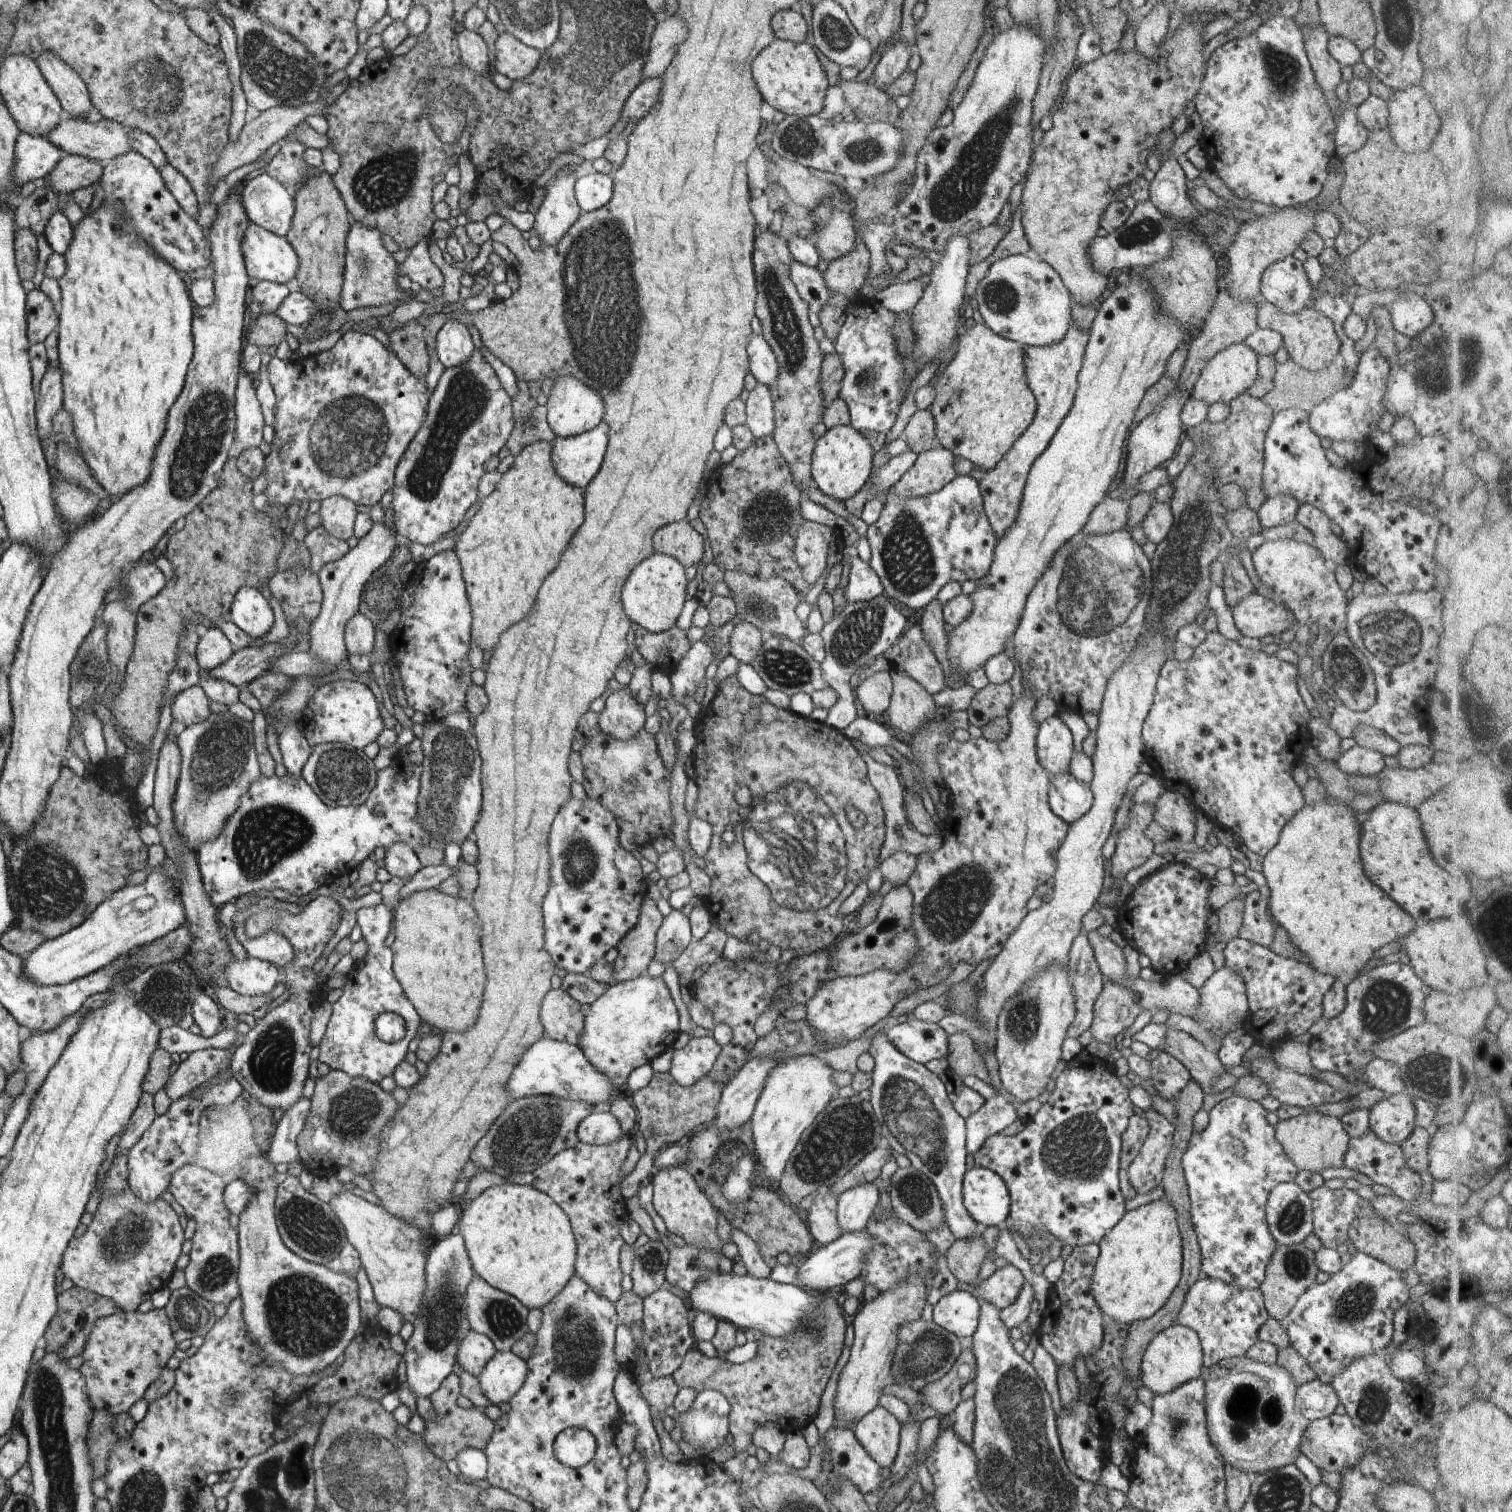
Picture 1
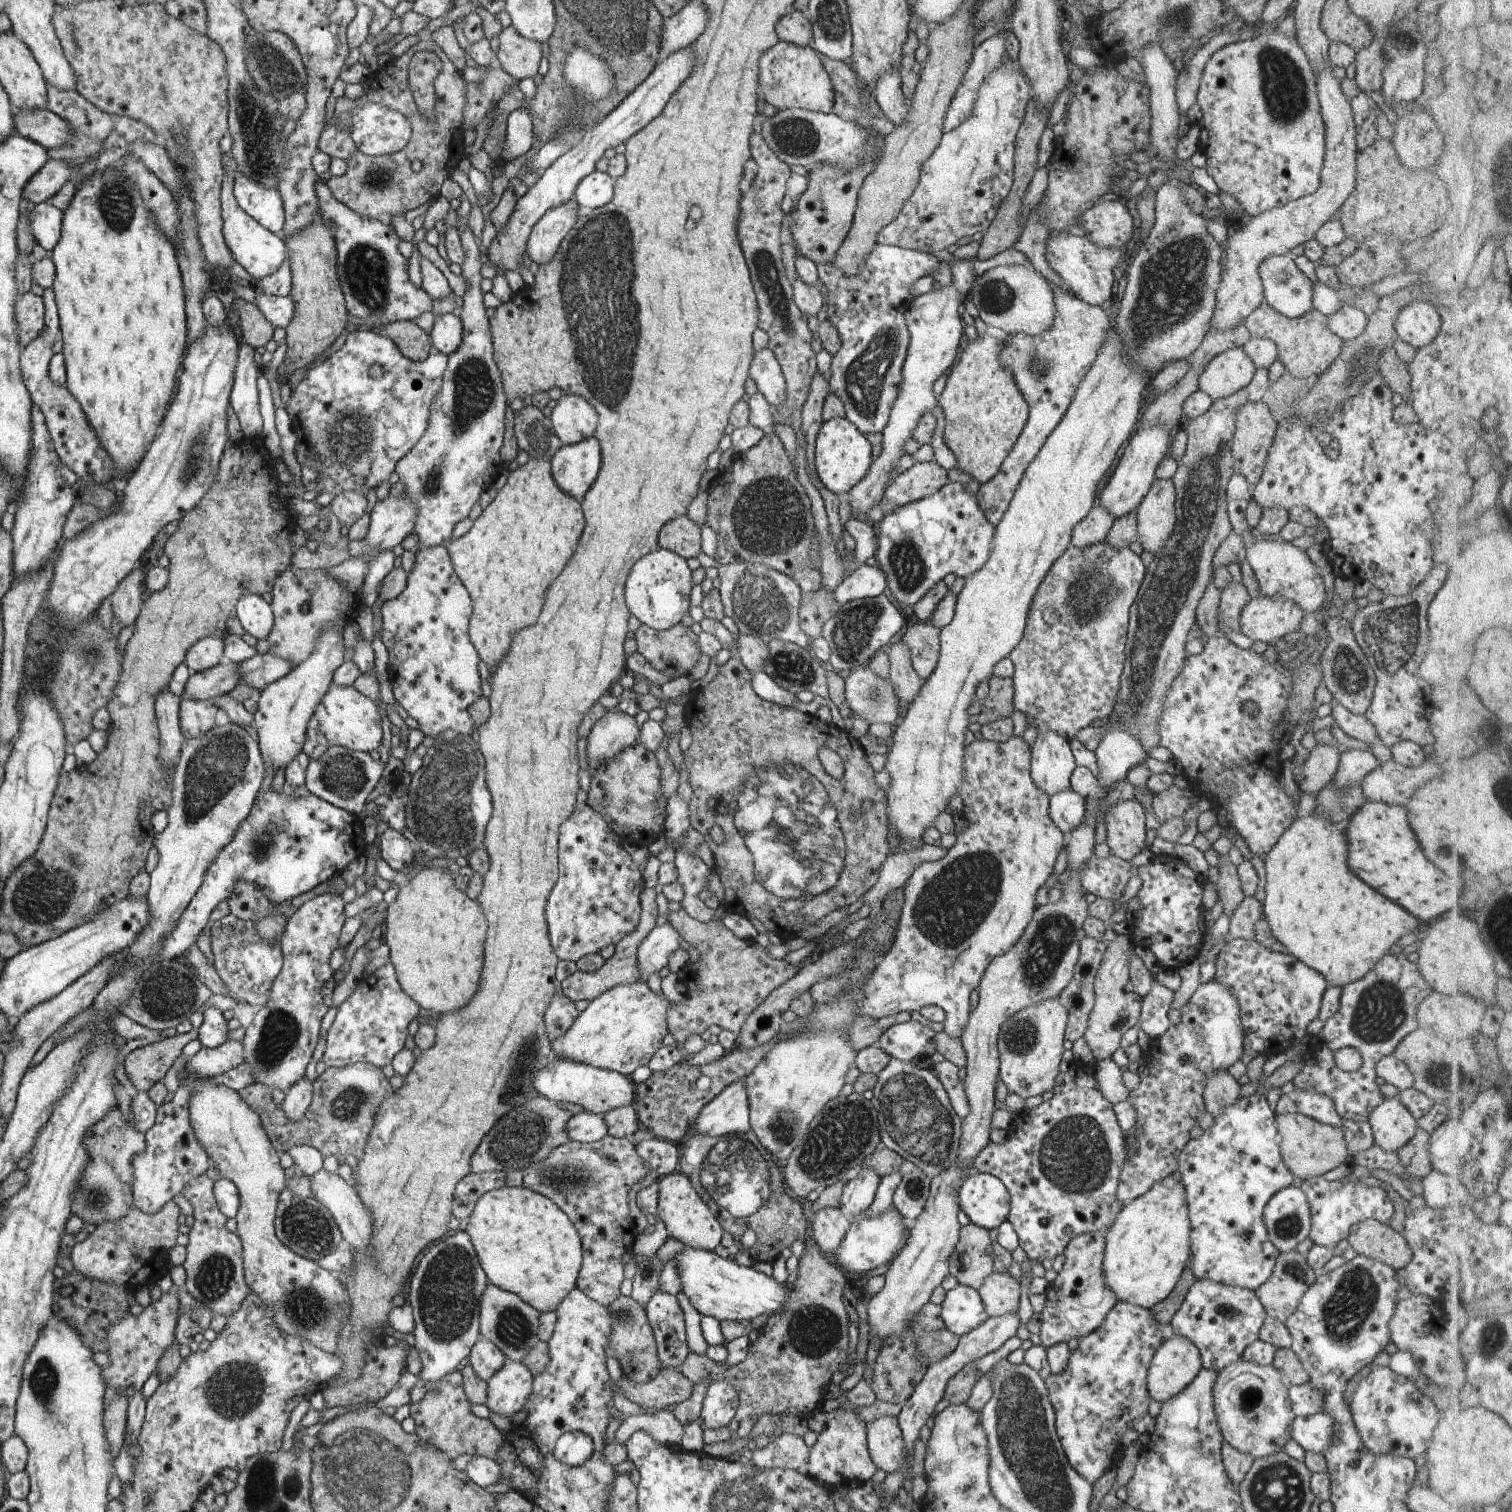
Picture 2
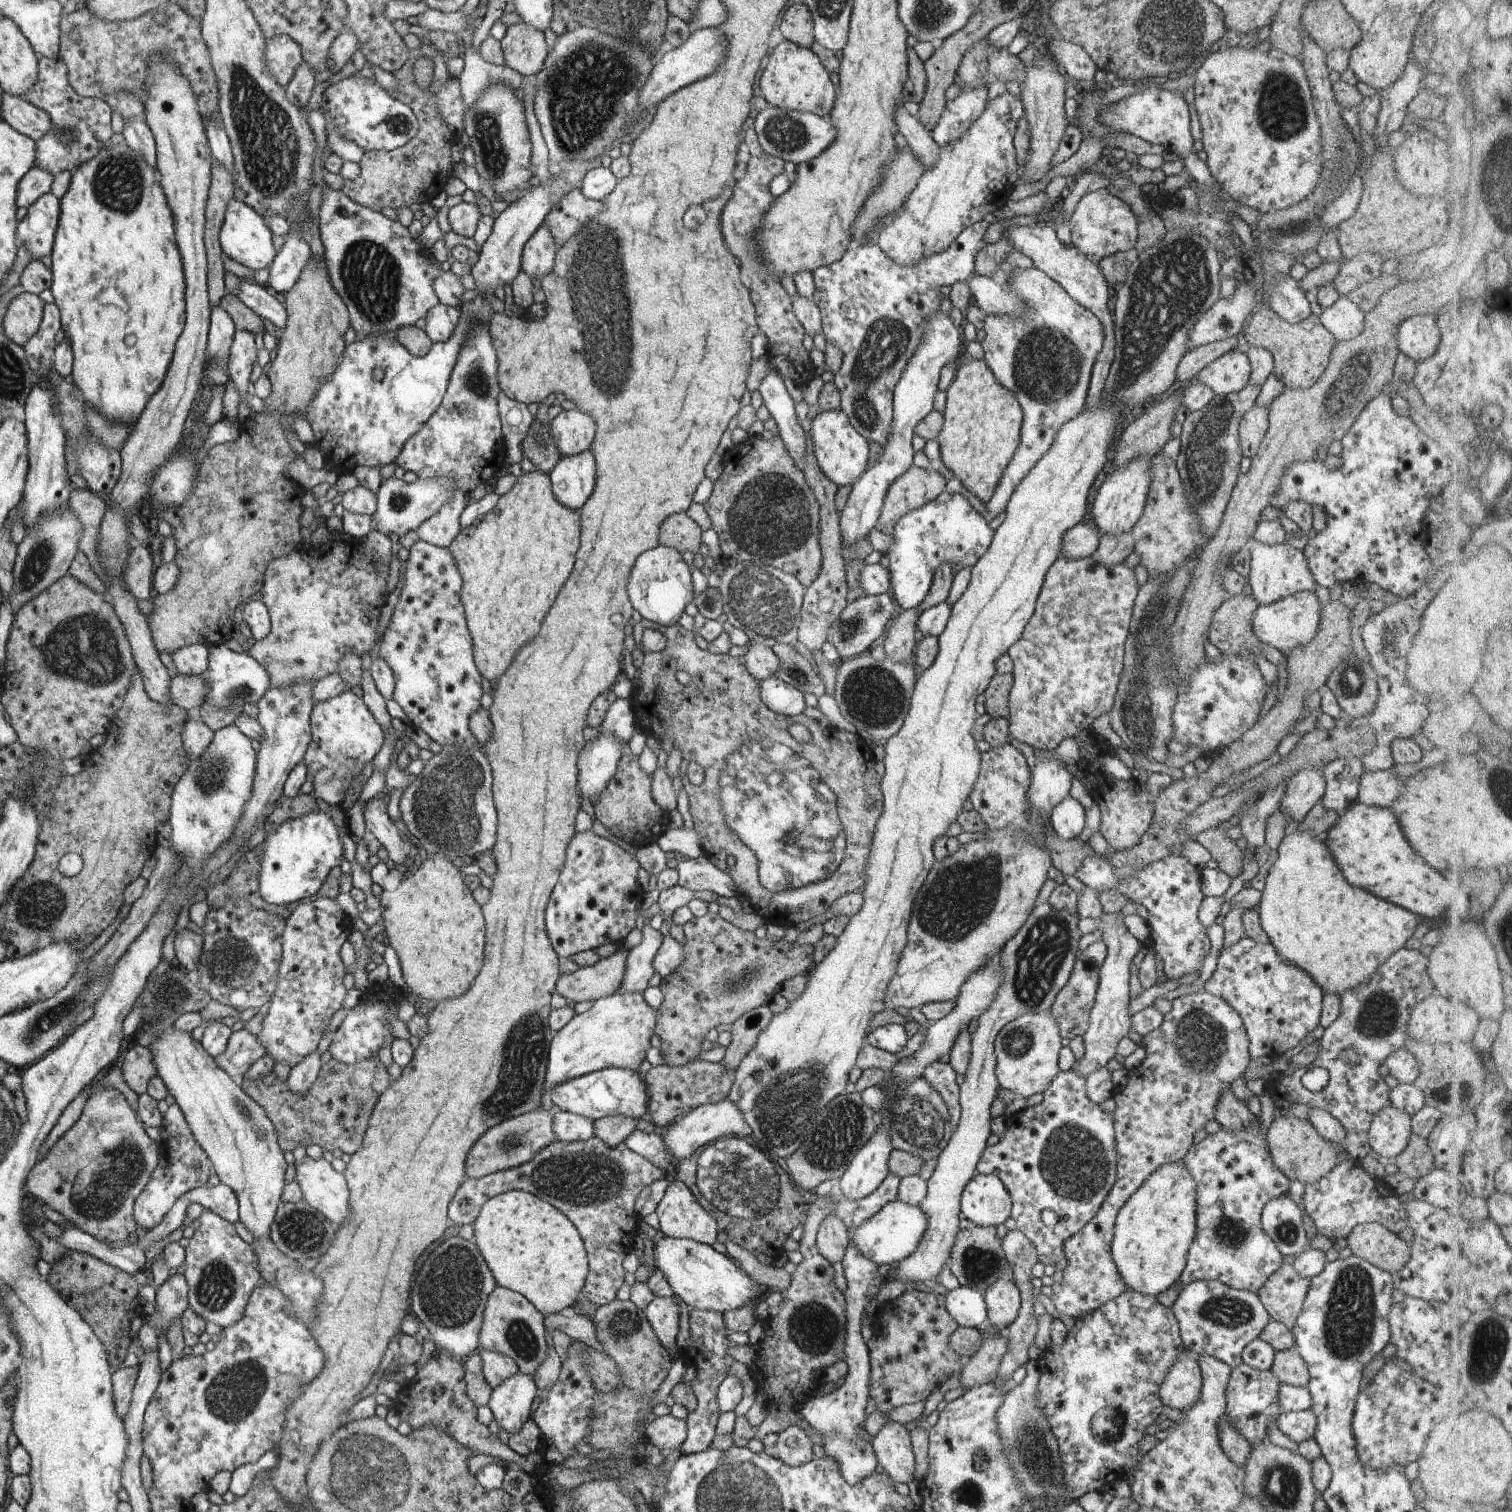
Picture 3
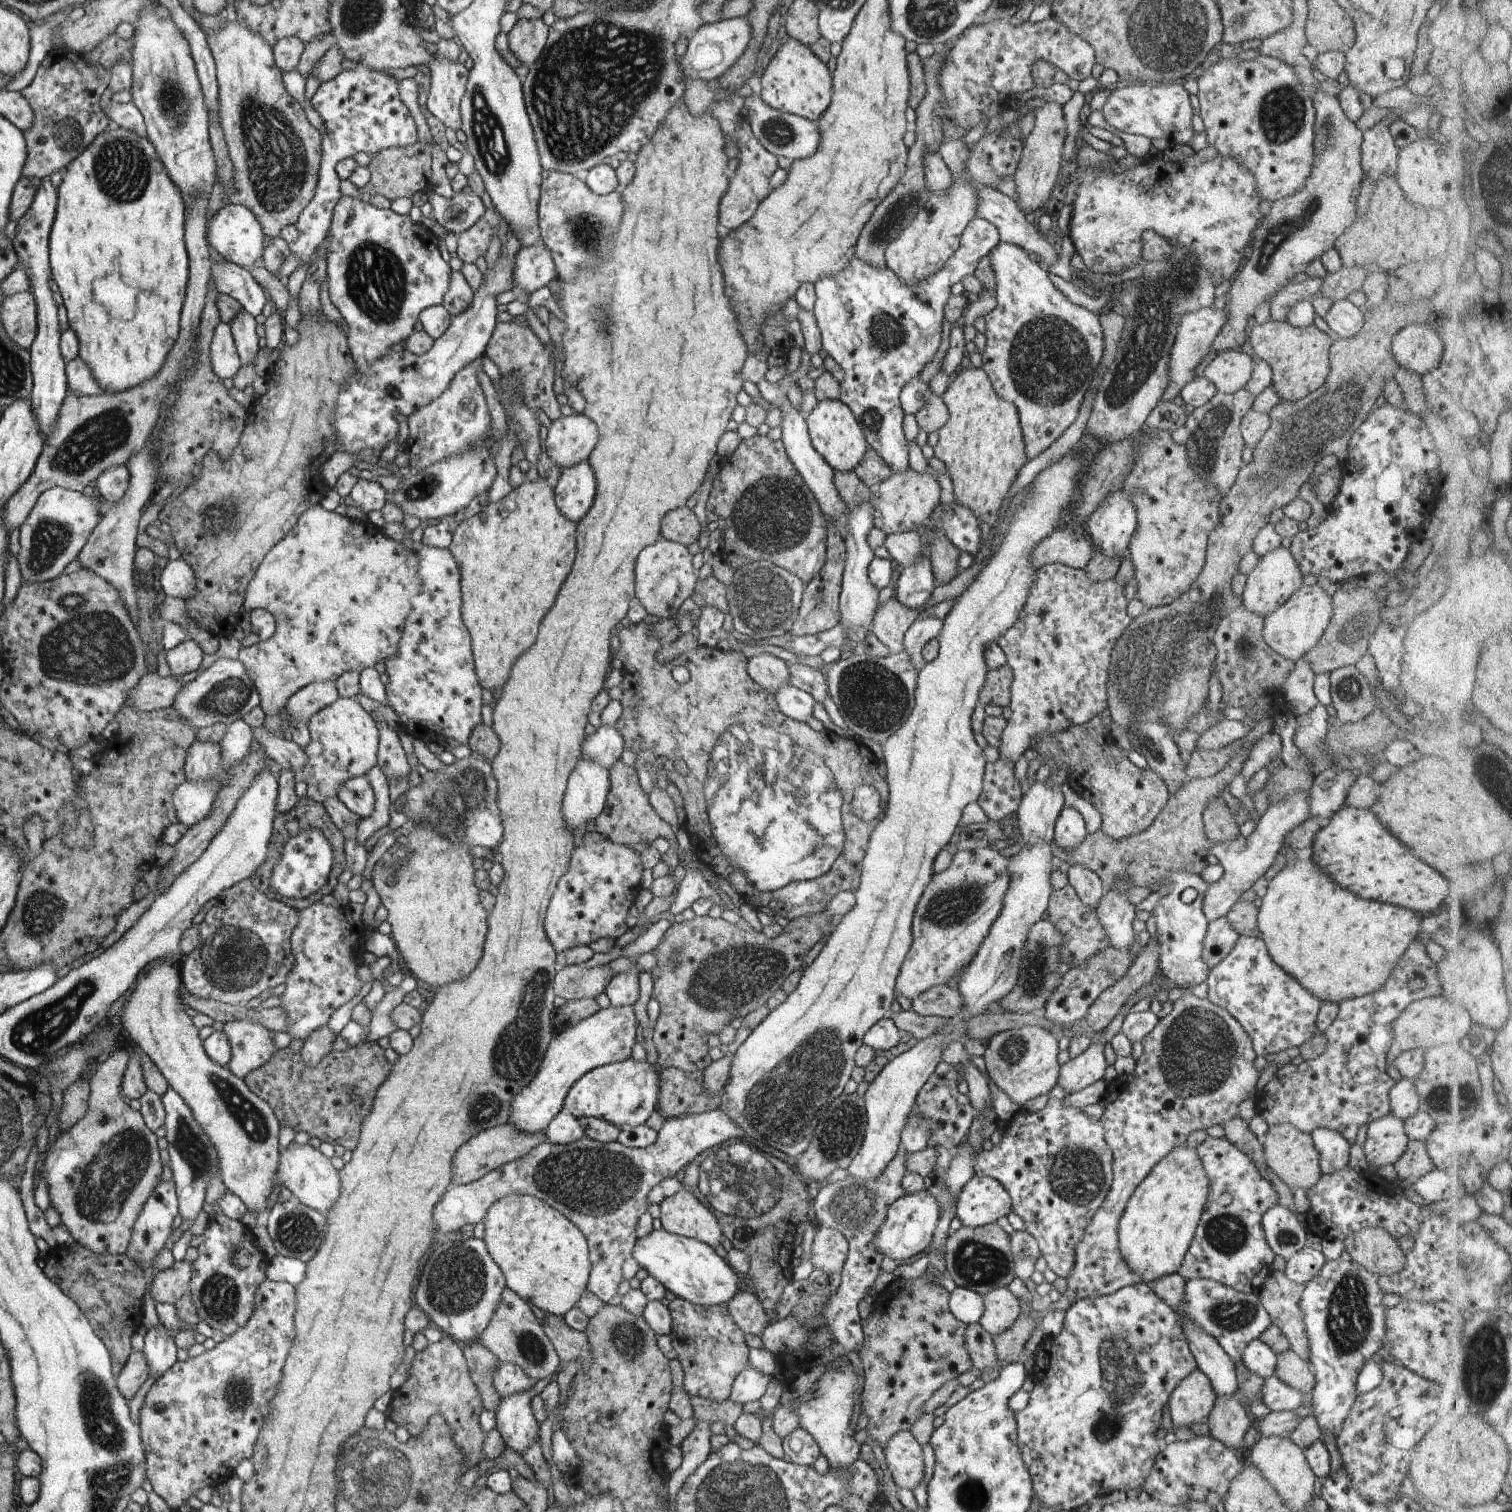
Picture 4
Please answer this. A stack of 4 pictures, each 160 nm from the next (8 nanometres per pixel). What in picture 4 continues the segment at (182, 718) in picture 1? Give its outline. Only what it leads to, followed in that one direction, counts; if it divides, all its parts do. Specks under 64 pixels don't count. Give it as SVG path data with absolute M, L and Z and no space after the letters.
M195 741L185 762L185 774L189 781L218 779L223 768L221 748L212 741Z

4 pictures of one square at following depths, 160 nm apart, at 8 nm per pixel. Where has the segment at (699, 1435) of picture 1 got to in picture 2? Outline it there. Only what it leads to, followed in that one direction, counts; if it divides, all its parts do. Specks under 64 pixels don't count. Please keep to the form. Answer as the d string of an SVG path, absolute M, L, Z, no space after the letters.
M725 1381L712 1382L707 1389L700 1423L703 1428L718 1429L727 1426L739 1408L737 1391Z

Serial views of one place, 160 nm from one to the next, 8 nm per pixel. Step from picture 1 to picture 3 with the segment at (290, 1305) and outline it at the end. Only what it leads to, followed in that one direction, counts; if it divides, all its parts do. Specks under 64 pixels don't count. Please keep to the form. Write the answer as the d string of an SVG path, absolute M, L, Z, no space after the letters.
M173 1025L162 1030L157 1038L152 1040L149 1049L154 1054L157 1075L164 1081L169 1094L174 1097L175 1103L183 1110L187 1123L191 1127L196 1142L204 1149L207 1157L213 1164L213 1171L226 1186L229 1186L237 1196L239 1202L239 1220L253 1232L256 1256L259 1259L260 1272L265 1271L274 1275L268 1283L279 1287L289 1299L295 1309L296 1316L307 1326L306 1320L314 1314L314 1304L318 1296L323 1294L323 1282L314 1270L304 1271L299 1261L285 1255L271 1239L271 1225L275 1222L275 1214L282 1202L284 1190L284 1172L286 1160L278 1146L274 1123L268 1118L267 1111L244 1090L244 1085L235 1080L202 1048L203 1043L196 1041L187 1030L176 1028Z

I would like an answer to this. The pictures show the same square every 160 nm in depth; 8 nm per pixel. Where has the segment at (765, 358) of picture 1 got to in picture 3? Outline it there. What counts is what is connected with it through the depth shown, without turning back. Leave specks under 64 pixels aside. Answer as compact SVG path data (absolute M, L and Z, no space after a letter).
M776 369L760 383L759 391L763 396L763 403L768 408L771 416L776 421L779 434L783 440L786 450L793 458L796 466L802 469L805 466L807 438L798 423L796 411L794 411L794 399L792 399L792 388L785 385Z

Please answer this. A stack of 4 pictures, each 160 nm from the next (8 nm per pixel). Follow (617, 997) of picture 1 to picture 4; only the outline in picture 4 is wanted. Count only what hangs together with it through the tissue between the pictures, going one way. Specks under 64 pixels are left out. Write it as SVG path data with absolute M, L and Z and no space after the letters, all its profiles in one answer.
M613 1007L599 1010L576 1026L558 1030L543 1058L540 1070L531 1084L512 1102L509 1122L524 1133L544 1133L556 1116L564 1110L567 1094L589 1070L632 1057L638 1021L632 1007Z

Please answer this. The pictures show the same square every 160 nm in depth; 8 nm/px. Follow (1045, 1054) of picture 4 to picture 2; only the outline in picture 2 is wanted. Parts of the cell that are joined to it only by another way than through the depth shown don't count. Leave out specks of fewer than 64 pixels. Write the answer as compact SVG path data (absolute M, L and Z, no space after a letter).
M1048 998L1012 1014L1000 1028L997 1046L1000 1054L999 1076L1010 1093L1024 1099L1052 1090L1060 1073L1059 1065L1068 1026L1068 1010L1060 998Z

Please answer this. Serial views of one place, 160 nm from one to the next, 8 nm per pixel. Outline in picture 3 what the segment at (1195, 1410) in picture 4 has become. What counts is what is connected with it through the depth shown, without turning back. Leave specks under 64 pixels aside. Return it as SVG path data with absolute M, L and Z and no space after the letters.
M1194 1352L1181 1353L1160 1385L1161 1401L1170 1408L1184 1411L1198 1400L1202 1383L1198 1356Z

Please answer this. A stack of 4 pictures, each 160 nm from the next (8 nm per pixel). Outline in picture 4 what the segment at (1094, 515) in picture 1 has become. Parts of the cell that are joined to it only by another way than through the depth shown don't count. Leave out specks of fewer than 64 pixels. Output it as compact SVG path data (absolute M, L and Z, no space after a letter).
M1061 527L1036 544L1031 552L1031 563L1034 569L1050 563L1084 569L1093 553L1092 541L1083 530Z

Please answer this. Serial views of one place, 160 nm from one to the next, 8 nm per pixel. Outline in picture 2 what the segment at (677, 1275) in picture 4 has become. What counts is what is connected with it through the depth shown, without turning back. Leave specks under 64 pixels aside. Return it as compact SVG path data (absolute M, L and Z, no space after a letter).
M685 1246L674 1259L678 1264L682 1290L700 1315L709 1315L719 1322L724 1320L745 1323L762 1315L774 1316L788 1300L790 1286L780 1284L773 1277L757 1272L753 1267L738 1266L733 1257L722 1258L716 1252Z

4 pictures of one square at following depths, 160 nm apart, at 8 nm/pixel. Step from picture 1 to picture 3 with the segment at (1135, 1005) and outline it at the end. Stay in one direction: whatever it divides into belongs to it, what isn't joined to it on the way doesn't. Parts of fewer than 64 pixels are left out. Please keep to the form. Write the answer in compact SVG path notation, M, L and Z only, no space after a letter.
M1116 912L1114 914L1102 914L1097 920L1098 928L1102 931L1102 941L1107 948L1107 955L1099 972L1099 985L1095 1003L1090 1013L1089 1027L1083 1034L1084 1056L1075 1061L1070 1069L1085 1079L1093 1072L1106 1067L1106 1064L1117 1053L1119 1042L1131 1028L1131 1016L1128 1014L1130 964L1132 964L1134 956L1141 947L1141 943L1126 929L1123 917Z

